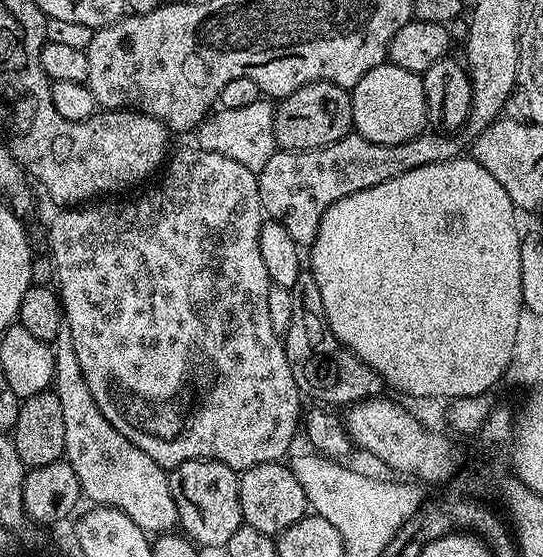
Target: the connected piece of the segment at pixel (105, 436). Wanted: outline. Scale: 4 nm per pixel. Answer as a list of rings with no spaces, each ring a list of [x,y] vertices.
[[[64,323],[56,331],[56,339],[52,342],[54,350],[54,384],[52,392],[60,399],[60,407],[64,414],[64,443],[66,444],[65,460],[70,462],[72,471],[76,471],[76,479],[80,479],[83,498],[98,507],[119,509],[132,519],[148,535],[161,535],[171,532],[178,525],[178,512],[176,503],[172,499],[170,490],[170,478],[167,470],[160,468],[158,464],[140,447],[133,445],[96,407],[96,399],[92,399],[92,391],[88,391],[88,385],[84,379],[84,373],[80,371],[80,361],[76,359],[76,351],[72,343],[72,331]]]

